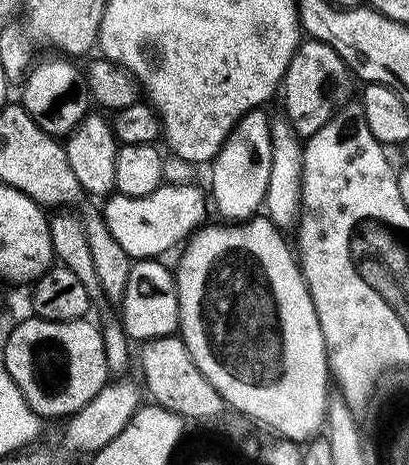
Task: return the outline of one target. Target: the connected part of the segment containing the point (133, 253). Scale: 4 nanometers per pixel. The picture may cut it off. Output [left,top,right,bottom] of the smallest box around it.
[106,183,199,259]

